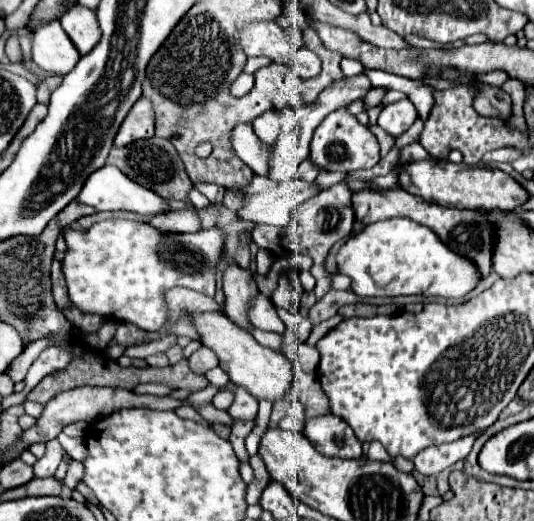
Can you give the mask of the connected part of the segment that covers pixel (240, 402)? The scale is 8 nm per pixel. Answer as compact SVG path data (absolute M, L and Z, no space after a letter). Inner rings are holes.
M226 384L226 388L234 390L235 399L233 402L233 409L231 409L231 416L236 420L254 420L258 414L258 400L248 394L242 386L236 384Z

